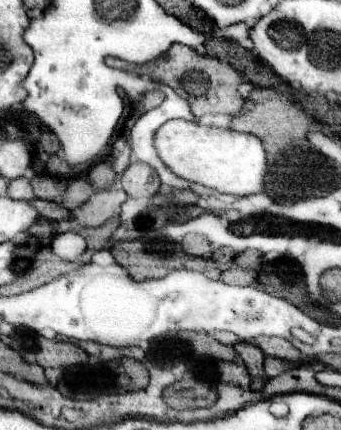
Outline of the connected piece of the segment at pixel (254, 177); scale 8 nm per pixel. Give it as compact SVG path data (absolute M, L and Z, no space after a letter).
M168 120L158 128L154 136L154 148L174 174L210 190L234 196L246 196L264 190L266 150L252 134L234 132L230 128L200 126L198 122L188 120Z

